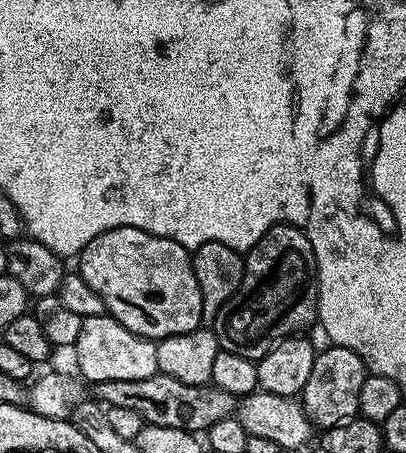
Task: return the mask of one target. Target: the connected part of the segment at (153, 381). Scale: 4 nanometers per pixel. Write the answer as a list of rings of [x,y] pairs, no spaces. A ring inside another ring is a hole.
[[[161,373],[144,377],[144,381],[104,381],[97,384],[97,402],[106,407],[121,407],[140,413],[143,424],[168,425],[168,429],[184,429],[195,433],[204,433],[216,421],[231,418],[236,411],[236,396],[224,393],[224,389],[210,383],[204,385],[184,385],[176,377]]]

